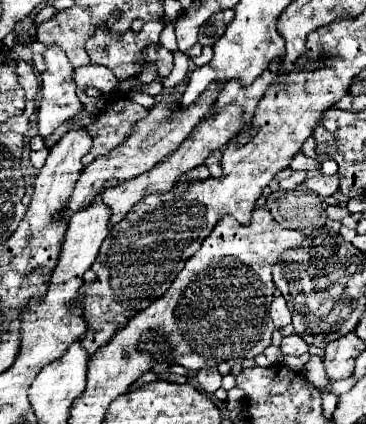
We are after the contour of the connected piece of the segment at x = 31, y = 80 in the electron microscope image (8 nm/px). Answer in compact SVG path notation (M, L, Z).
M17 61L17 77L19 77L19 83L25 91L25 97L35 99L39 93L39 77L33 71L33 67L25 61Z

